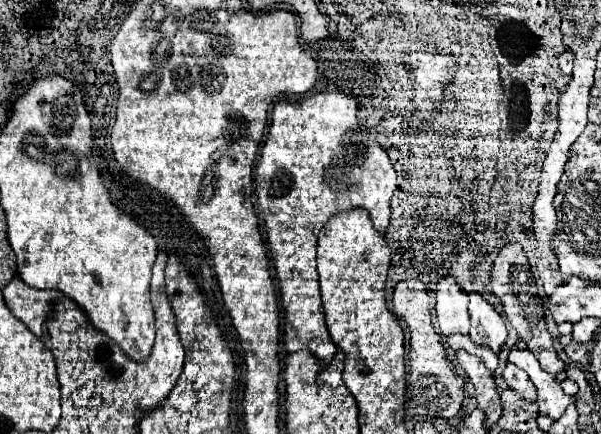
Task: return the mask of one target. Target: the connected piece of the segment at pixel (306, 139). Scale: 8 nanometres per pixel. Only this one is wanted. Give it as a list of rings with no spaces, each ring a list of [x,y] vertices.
[[[321,91],[303,99],[281,99],[273,107],[271,129],[265,137],[257,195],[267,227],[281,301],[285,307],[285,347],[289,353],[309,349],[321,361],[331,361],[337,347],[325,325],[315,267],[315,245],[329,217],[347,209],[367,209],[373,227],[385,233],[389,225],[389,201],[397,189],[397,173],[387,153],[369,137],[357,121],[357,101],[341,91]]]

